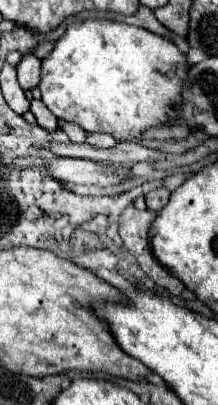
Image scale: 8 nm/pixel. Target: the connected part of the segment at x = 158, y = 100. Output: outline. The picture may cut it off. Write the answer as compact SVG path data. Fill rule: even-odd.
M86 19L68 25L64 35L54 43L54 49L42 59L42 79L40 91L46 107L64 121L74 121L82 125L86 131L110 133L116 141L122 139L140 139L140 131L148 127L164 125L172 119L172 105L180 101L182 81L186 77L188 63L186 57L178 51L178 47L142 27L134 27L128 23L112 21L112 19ZM178 65L182 65L180 73L170 73Z

